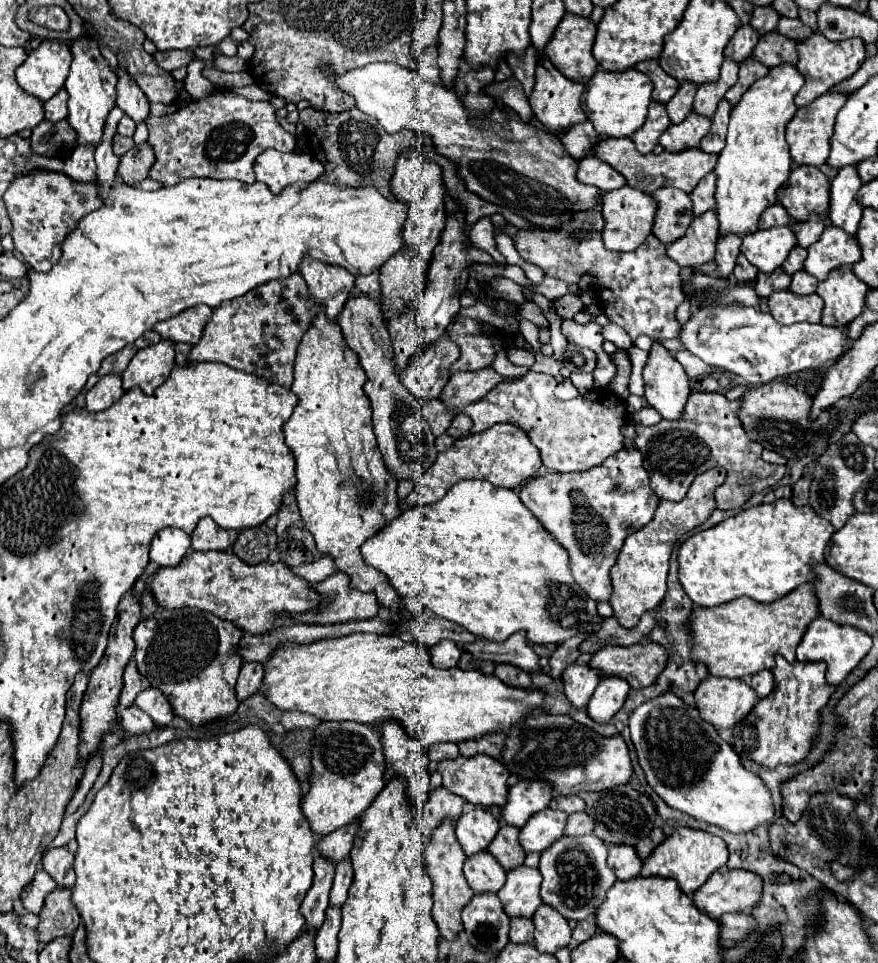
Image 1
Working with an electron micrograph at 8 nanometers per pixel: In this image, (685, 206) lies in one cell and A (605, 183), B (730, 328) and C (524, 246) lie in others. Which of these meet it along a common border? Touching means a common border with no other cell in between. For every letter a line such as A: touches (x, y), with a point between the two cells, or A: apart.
A: apart
B: apart
C: touches (658, 239)

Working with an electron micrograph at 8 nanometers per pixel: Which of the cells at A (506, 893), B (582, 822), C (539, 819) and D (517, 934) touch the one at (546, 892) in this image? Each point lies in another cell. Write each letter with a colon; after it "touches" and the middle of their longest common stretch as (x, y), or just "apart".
A: touches (540, 885)
B: touches (577, 835)
C: touches (551, 844)
D: apart

